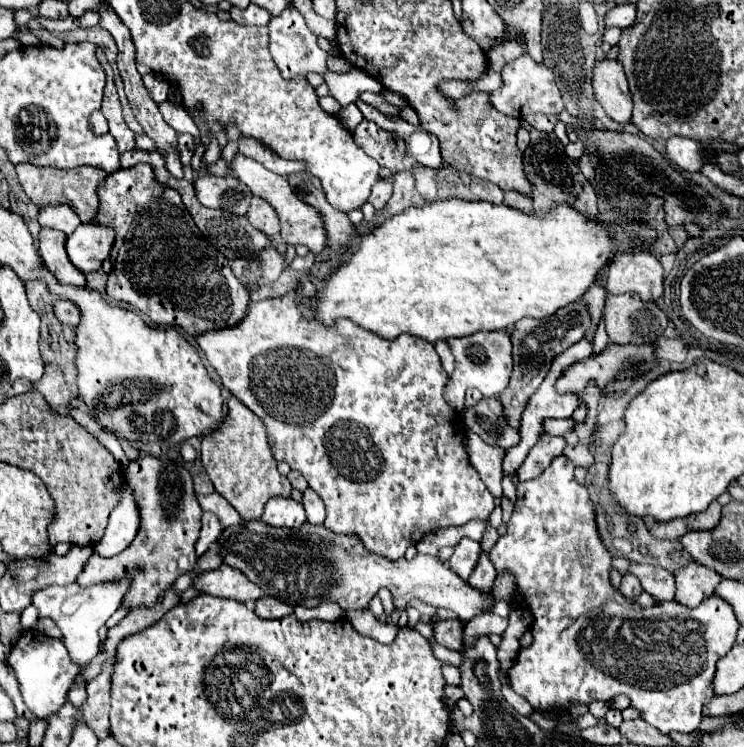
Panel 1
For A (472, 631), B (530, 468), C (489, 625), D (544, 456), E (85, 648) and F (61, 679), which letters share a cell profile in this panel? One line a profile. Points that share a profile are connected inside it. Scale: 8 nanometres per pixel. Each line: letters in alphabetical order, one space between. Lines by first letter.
A C
B D
E
F

